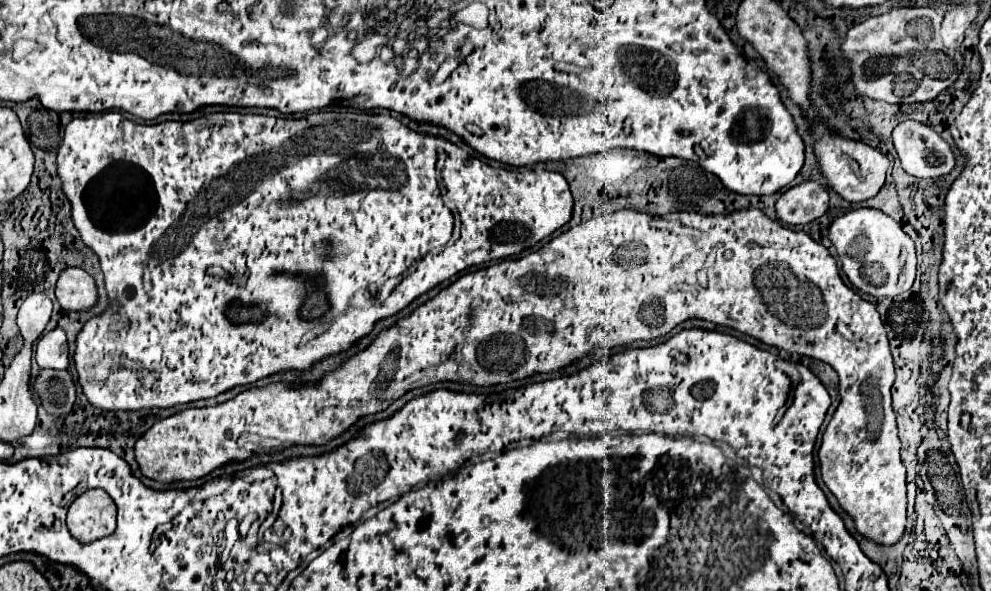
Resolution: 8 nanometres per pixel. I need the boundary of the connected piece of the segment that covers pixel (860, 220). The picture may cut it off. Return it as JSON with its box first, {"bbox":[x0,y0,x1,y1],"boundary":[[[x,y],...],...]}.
{"bbox":[829,208,917,298],"boundary":[[[859,208],[839,216],[831,228],[829,238],[837,248],[839,260],[843,262],[843,270],[851,284],[859,288],[863,294],[885,298],[897,296],[911,290],[915,282],[917,256],[913,240],[903,232],[901,224],[873,208]]]}

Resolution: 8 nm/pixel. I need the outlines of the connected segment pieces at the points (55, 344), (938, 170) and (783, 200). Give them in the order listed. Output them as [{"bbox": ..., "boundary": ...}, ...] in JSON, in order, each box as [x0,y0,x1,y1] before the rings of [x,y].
[{"bbox":[35,327,69,370],"boundary":[[[60,327],[43,334],[37,342],[35,360],[39,368],[51,368],[51,370],[63,370],[69,366],[69,348],[65,332]]]},{"bbox":[892,120,955,180],"boundary":[[[905,120],[900,123],[893,130],[892,141],[896,152],[899,152],[899,160],[901,160],[903,170],[911,176],[925,178],[925,180],[937,180],[937,178],[951,174],[951,170],[955,168],[953,148],[935,130],[931,130],[929,126],[925,126],[921,122]]]},{"bbox":[777,180,829,224],"boundary":[[[805,180],[789,188],[777,200],[777,214],[787,224],[807,224],[821,218],[829,208],[827,188],[817,180]]]}]

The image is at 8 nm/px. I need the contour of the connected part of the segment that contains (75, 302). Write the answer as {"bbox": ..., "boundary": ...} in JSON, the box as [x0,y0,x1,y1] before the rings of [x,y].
{"bbox":[55,268,97,310],"boundary":[[[69,268],[61,274],[55,296],[63,310],[91,310],[97,302],[97,286],[91,274],[87,274],[81,268]]]}

